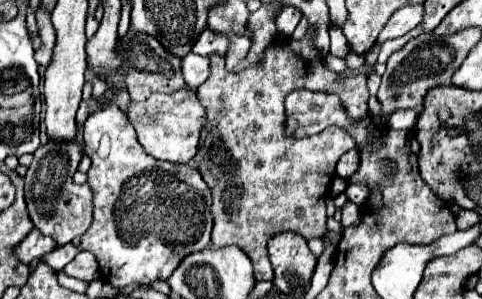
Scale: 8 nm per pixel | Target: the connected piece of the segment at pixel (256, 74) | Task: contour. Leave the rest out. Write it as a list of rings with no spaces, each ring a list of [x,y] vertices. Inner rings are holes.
[[[309,25],[303,39],[279,39],[265,47],[257,65],[249,65],[239,73],[225,69],[225,59],[217,53],[209,55],[211,75],[197,89],[197,97],[205,107],[207,121],[201,129],[201,147],[193,159],[203,181],[211,189],[211,243],[237,245],[253,261],[257,281],[271,281],[267,241],[283,231],[293,231],[303,239],[321,237],[325,233],[325,195],[335,165],[343,153],[355,149],[353,135],[337,125],[323,129],[315,137],[291,139],[283,135],[283,99],[291,89],[309,89],[333,93],[345,105],[349,117],[359,121],[367,109],[367,77],[343,77],[331,71],[313,45],[315,27]]]

